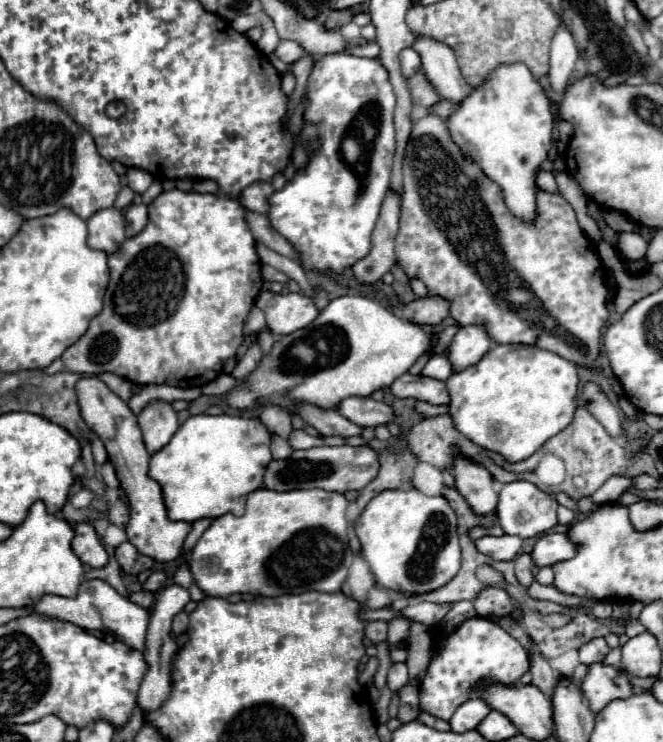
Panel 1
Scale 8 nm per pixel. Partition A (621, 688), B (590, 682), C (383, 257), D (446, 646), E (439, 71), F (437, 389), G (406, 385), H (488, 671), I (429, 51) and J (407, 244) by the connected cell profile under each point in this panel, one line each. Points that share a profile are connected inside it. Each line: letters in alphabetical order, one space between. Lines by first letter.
A B
C
D H
E I
F G
J

